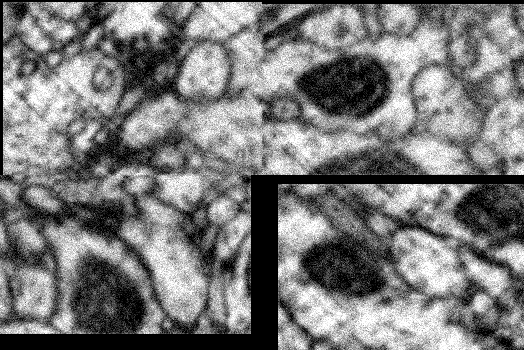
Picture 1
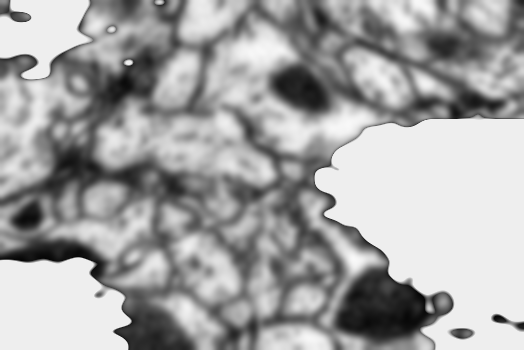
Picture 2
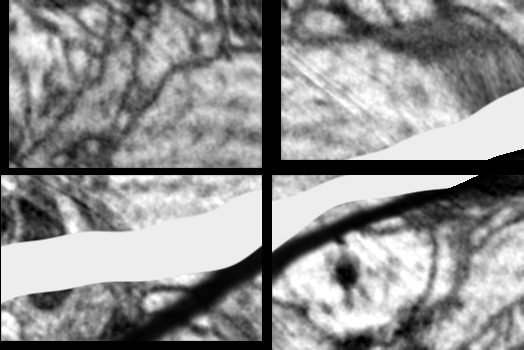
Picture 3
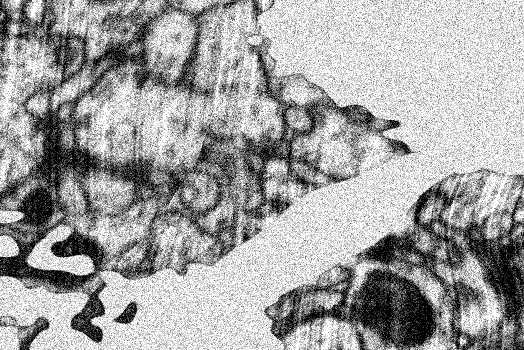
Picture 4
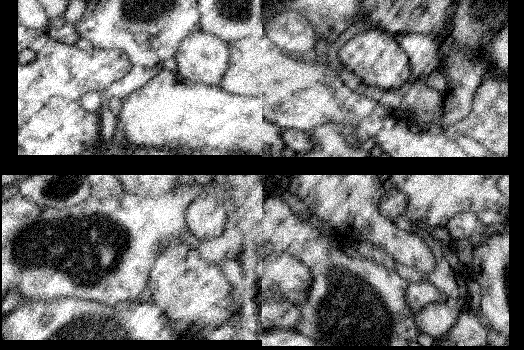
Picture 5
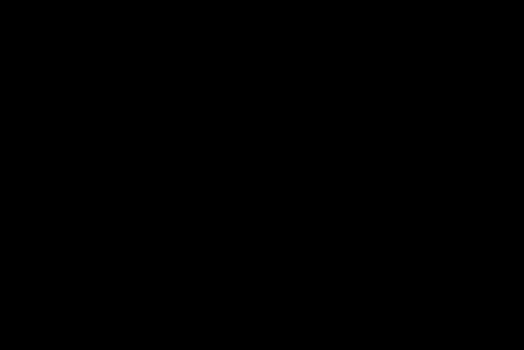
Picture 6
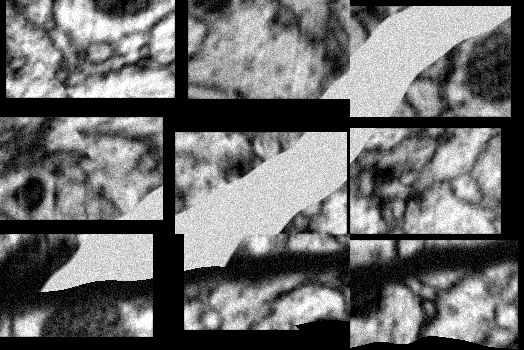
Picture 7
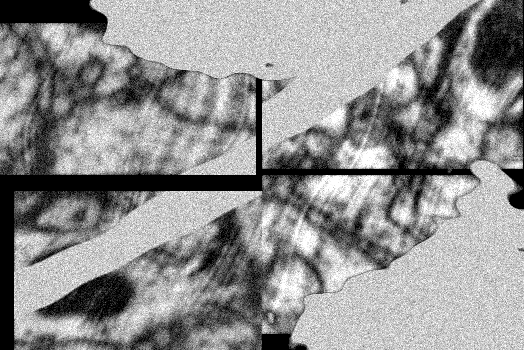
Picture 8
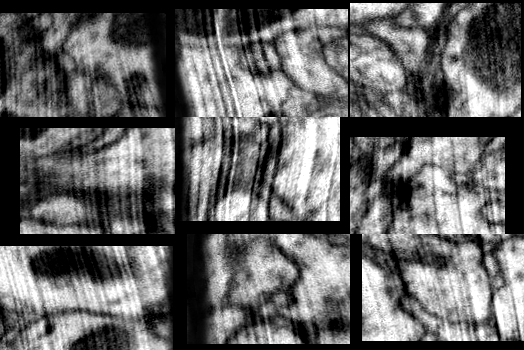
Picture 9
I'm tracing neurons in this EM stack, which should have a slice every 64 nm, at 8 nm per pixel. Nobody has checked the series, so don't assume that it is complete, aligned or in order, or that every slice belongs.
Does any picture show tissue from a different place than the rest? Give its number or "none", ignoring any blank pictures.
3

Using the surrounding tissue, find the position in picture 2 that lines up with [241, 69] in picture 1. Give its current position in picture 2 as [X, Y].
[215, 79]

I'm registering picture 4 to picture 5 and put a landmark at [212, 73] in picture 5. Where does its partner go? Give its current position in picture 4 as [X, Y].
[174, 57]

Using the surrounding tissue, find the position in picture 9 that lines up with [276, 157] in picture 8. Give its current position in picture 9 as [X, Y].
[230, 138]

